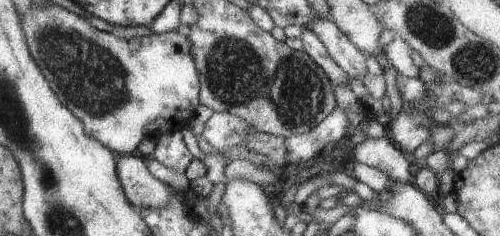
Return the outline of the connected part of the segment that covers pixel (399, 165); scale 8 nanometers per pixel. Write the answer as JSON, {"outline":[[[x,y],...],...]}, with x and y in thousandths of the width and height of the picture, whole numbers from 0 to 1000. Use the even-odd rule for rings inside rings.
{"outline":[[[778,572],[766,585],[734,585],[730,602],[706,619],[700,648],[714,686],[758,716],[790,771],[824,763],[822,708],[810,678],[814,661],[786,610]]]}

